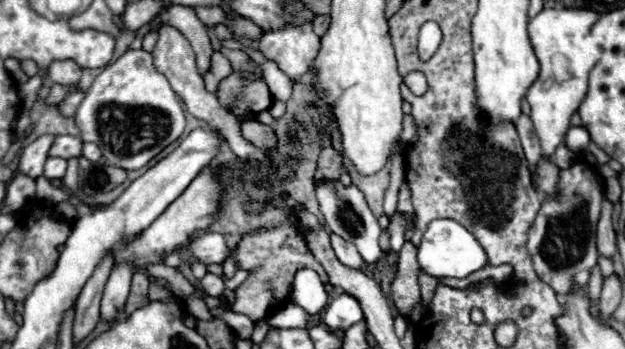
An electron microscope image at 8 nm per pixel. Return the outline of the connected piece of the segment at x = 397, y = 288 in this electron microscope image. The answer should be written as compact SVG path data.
M406 241L400 249L400 259L398 259L398 273L392 283L392 299L402 315L410 315L412 307L420 303L420 285L418 285L418 259L416 259L416 247Z

